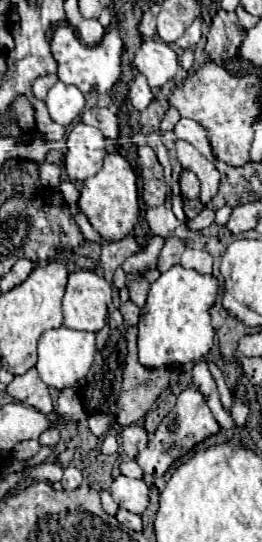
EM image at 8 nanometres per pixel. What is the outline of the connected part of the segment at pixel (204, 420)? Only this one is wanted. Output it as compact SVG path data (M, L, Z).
M190 386L190 388L180 392L172 414L168 418L164 418L164 422L152 434L148 446L136 456L136 462L140 464L144 474L164 476L164 472L170 468L170 464L174 460L178 460L180 456L190 452L198 442L202 442L204 438L208 438L210 434L216 434L216 432L218 432L218 422L214 420L212 412L210 412L210 408L206 404L206 398L196 388Z

